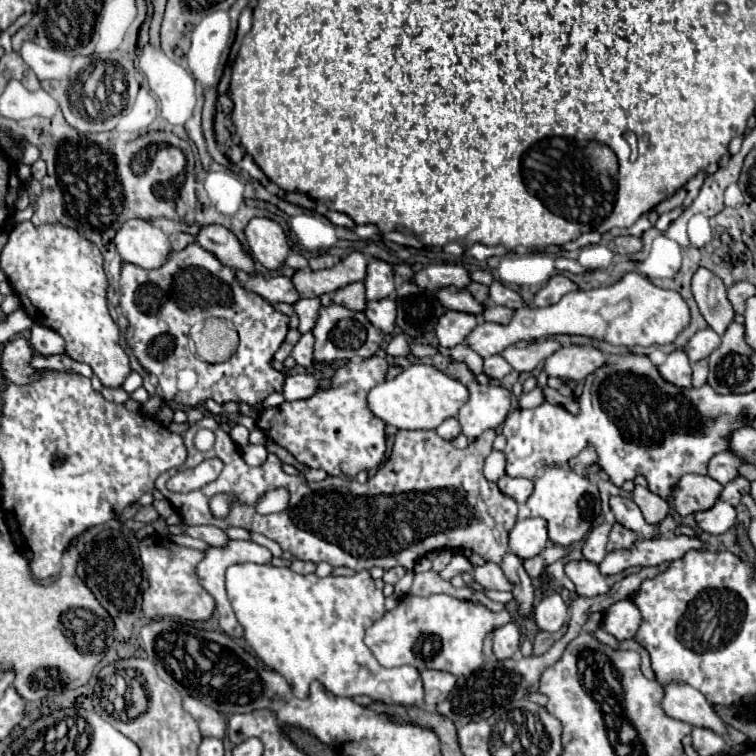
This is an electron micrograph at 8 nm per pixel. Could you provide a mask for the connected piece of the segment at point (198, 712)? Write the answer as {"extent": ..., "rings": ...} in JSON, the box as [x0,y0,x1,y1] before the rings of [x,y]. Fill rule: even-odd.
{"extent":[184,696,226,738],"rings":[[[188,696],[184,698],[184,710],[198,722],[202,736],[212,736],[212,738],[224,738],[226,734],[226,718],[216,712],[214,708],[202,704],[200,700]]]}

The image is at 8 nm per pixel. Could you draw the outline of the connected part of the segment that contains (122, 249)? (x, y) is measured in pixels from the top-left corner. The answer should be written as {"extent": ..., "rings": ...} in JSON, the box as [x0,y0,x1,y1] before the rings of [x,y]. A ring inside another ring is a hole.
{"extent":[114,220,172,268],"rings":[[[128,220],[116,232],[114,238],[116,250],[124,262],[142,266],[142,268],[158,268],[166,262],[172,252],[168,236],[146,220]]]}

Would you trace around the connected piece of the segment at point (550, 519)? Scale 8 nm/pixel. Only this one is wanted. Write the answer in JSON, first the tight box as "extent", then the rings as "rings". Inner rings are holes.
{"extent":[526,466,600,546],"rings":[[[550,466],[534,480],[534,492],[526,500],[530,516],[540,516],[548,522],[548,538],[558,546],[572,546],[584,540],[590,532],[592,522],[600,516],[600,494],[598,488],[570,468]]]}

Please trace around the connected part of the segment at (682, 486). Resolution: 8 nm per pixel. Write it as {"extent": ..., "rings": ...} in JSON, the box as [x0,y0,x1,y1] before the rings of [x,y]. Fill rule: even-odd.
{"extent":[672,474,724,516],"rings":[[[688,474],[676,484],[672,506],[680,516],[710,510],[718,502],[722,490],[724,486],[710,476]]]}

